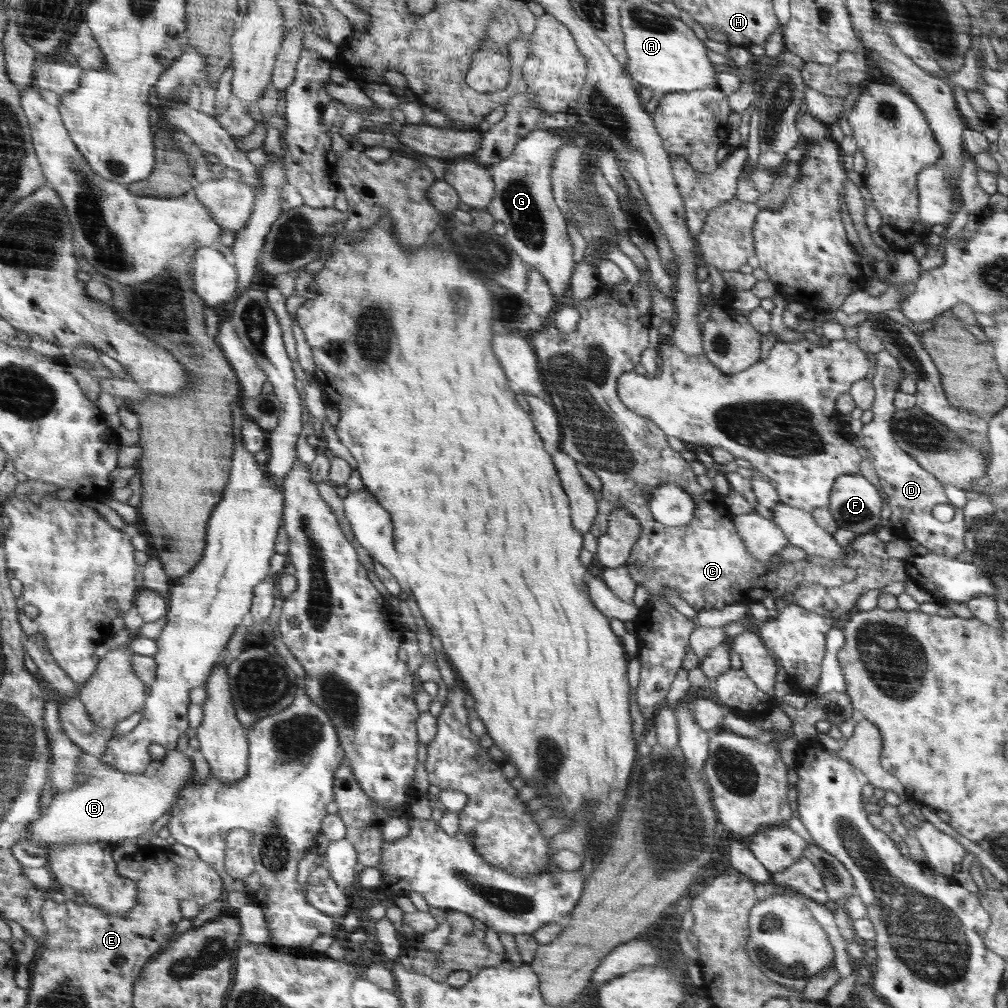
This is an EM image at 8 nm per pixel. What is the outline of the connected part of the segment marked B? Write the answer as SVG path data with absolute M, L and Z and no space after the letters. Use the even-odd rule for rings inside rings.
M189 748L172 750L152 776L124 772L90 753L84 754L82 761L94 772L92 781L73 791L57 792L46 814L31 826L34 843L48 849L60 843L110 842L116 846L126 838L144 836L162 816L171 814L194 770Z

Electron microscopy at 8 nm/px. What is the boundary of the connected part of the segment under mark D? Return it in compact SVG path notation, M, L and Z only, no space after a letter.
M886 349L874 353L871 358L872 373L869 379L875 390L871 408L873 417L868 424L863 424L862 430L856 435L860 446L863 446L868 453L867 459L874 465L876 473L878 473L880 489L888 498L892 516L886 524L892 528L897 539L914 539L925 546L930 553L959 558L966 548L963 509L952 506L954 518L950 522L944 522L944 518L936 518L936 510L940 510L940 506L950 505L952 502L952 498L948 498L948 486L923 470L912 456L906 454L896 444L892 436L890 426L891 418L896 412L895 396L899 392L900 383L905 375L899 366L899 360Z

